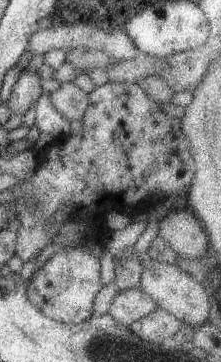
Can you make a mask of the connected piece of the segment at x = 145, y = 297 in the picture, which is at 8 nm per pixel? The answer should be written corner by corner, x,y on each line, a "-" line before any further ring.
136,287
124,292
117,290
108,314
118,325
128,327
133,321
138,321
157,308
158,304
146,292
142,292
140,287

